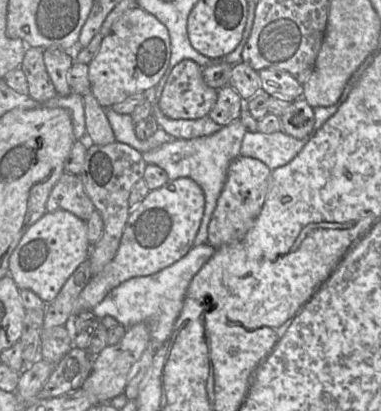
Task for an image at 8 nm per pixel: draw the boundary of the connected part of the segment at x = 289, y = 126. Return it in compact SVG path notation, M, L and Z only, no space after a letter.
M304 98L295 99L280 120L282 130L295 138L304 138L314 132L314 111Z

